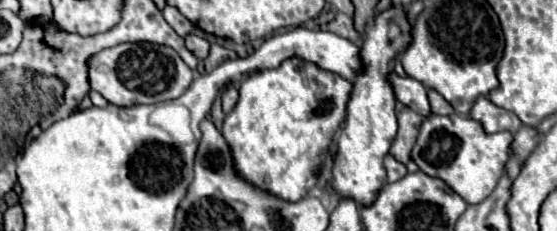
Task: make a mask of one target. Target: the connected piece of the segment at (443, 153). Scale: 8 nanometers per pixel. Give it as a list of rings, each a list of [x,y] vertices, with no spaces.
[[[429,115],[425,117],[423,125],[421,125],[421,133],[417,137],[417,143],[413,147],[413,161],[419,165],[419,169],[431,177],[439,177],[443,179],[457,195],[461,195],[467,203],[481,203],[485,197],[491,195],[493,187],[497,185],[497,181],[501,179],[503,171],[505,171],[505,163],[509,161],[511,151],[511,143],[513,143],[513,133],[511,131],[499,131],[499,133],[485,133],[481,123],[477,123],[475,119],[463,117],[463,115]]]

